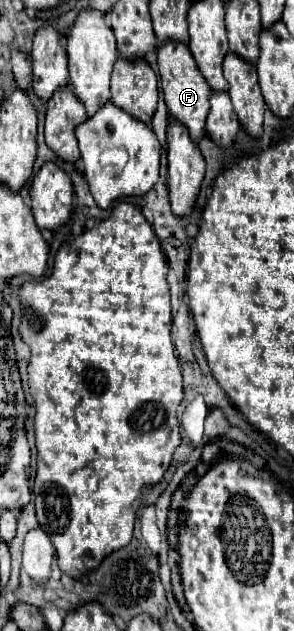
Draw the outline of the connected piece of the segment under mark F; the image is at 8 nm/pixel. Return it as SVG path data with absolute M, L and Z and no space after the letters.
M167 41L167 45L157 47L157 65L161 75L161 85L165 93L165 103L169 109L169 115L181 123L187 125L191 139L197 141L205 133L205 119L209 113L209 91L203 73L199 71L191 49L181 41Z

